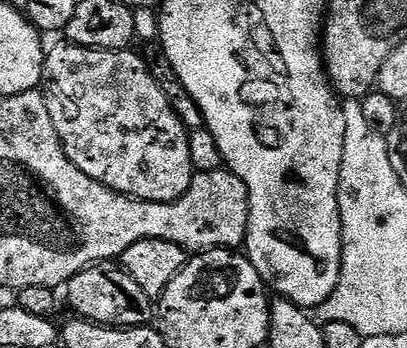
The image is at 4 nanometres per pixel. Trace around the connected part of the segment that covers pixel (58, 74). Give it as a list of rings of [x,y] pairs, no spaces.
[[[61,42],[58,48],[50,47],[47,52],[45,62],[45,76],[53,83],[53,93],[48,93],[49,109],[55,122],[55,130],[59,134],[61,144],[65,147],[65,153],[87,178],[95,178],[103,186],[115,190],[124,196],[134,196],[137,200],[146,200],[147,202],[171,202],[178,200],[191,186],[194,178],[193,163],[191,162],[191,146],[189,145],[190,129],[185,127],[185,123],[179,118],[179,114],[172,108],[168,101],[165,88],[160,80],[153,75],[147,60],[141,56],[136,56],[136,51],[126,50],[124,52],[108,52],[107,50],[95,50],[94,48],[81,48],[77,44]]]

